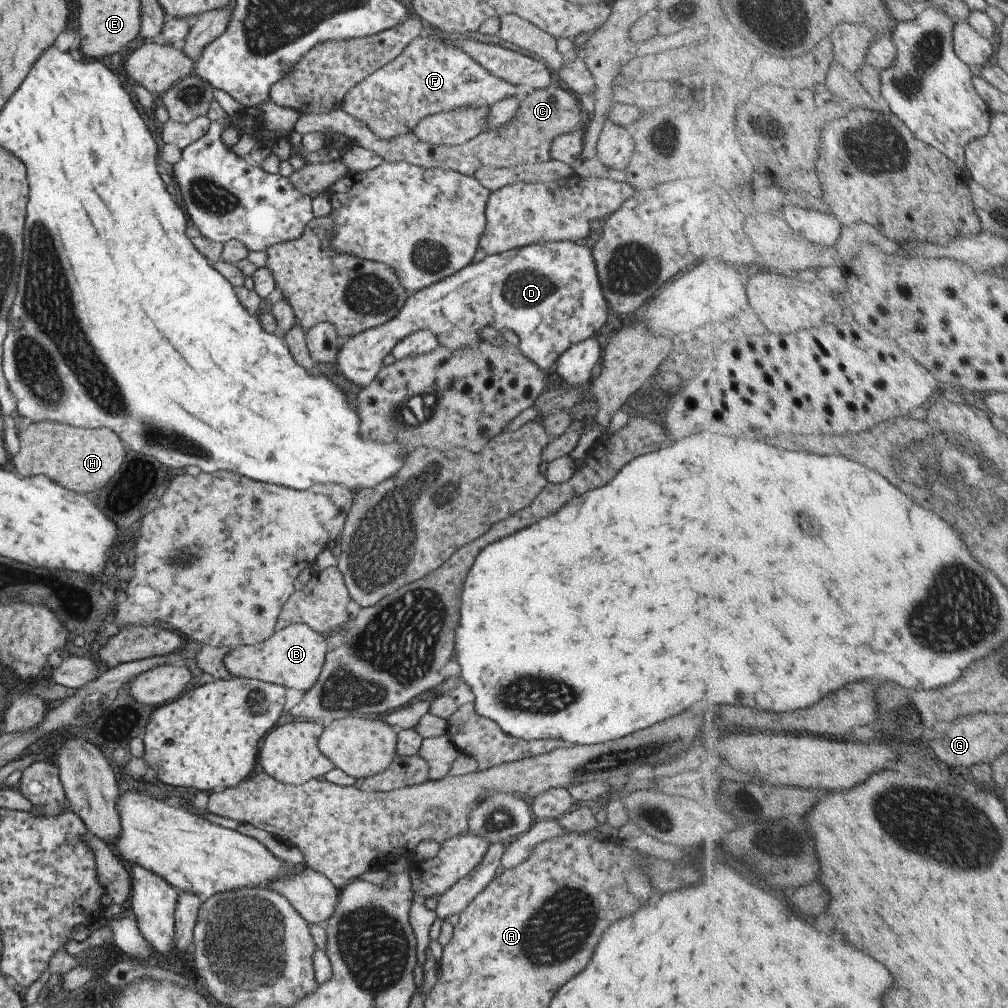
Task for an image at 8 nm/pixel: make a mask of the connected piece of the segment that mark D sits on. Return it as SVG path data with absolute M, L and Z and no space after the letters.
M551 241L548 243L537 243L532 245L527 245L521 248L512 249L511 251L505 251L496 255L485 255L485 257L479 261L470 263L467 262L466 265L461 268L460 271L454 272L452 275L442 278L439 282L430 284L417 292L408 294L403 306L399 309L399 312L393 318L385 321L385 324L380 324L379 326L365 329L358 335L350 336L344 343L339 347L339 352L336 354L336 359L334 360L334 367L336 372L339 372L343 378L357 384L362 389L366 387L372 380L377 376L379 369L382 367L381 360L391 352L393 346L404 339L406 336L412 335L414 332L420 330L428 330L433 333L433 336L437 339L437 342L442 347L445 347L450 352L457 352L460 349L465 349L473 347L476 342L480 342L479 330L481 328L487 328L487 326L492 326L495 330L511 330L518 336L519 340L519 351L524 357L527 357L536 367L543 372L547 372L553 369L556 362L556 358L565 352L572 344L577 344L587 340L588 338L595 337L599 328L605 324L607 320L607 310L608 304L606 303L605 297L603 296L601 285L599 284L597 278L597 271L592 259L591 251L579 243L575 244L573 241Z

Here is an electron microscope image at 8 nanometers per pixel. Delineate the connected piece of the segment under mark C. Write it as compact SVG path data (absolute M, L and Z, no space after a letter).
M553 82L545 88L535 89L530 94L526 94L518 102L516 114L506 123L481 131L471 140L465 141L463 145L447 146L424 143L412 131L390 139L382 139L376 137L376 134L373 134L366 124L360 123L340 108L331 109L321 114L313 112L311 115L299 115L293 130L303 136L309 132L328 132L329 134L338 132L348 137L351 143L376 152L385 162L405 161L424 169L439 167L473 177L473 172L477 170L477 167L483 165L493 168L511 168L525 163L547 162L550 160L548 148L553 138L560 134L581 130L583 123L583 117L575 98L567 90L563 90Z

